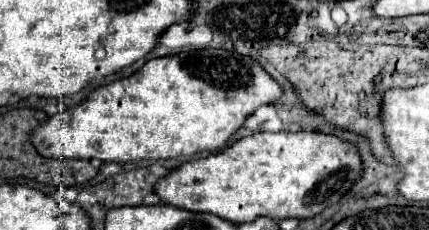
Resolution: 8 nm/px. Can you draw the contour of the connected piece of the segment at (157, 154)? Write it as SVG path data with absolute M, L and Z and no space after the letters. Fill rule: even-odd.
M215 48L179 52L147 60L135 74L95 88L79 106L49 116L43 124L39 124L31 134L31 142L43 158L81 158L101 162L165 160L215 152L225 146L231 134L241 128L251 112L275 102L281 94L281 86L249 56Z

